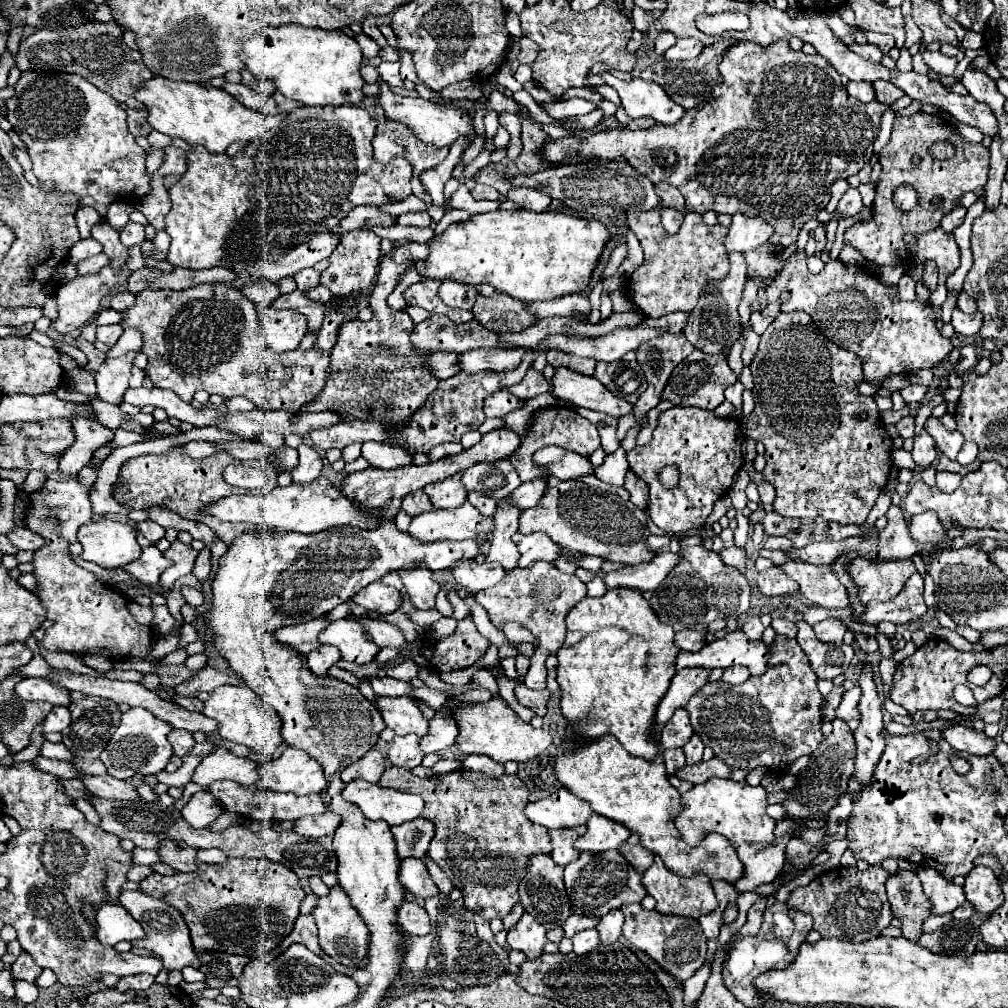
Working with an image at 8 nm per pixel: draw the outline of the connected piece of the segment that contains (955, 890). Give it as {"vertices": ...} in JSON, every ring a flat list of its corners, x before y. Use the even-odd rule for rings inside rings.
{"vertices":[[917,868,917,876,923,884,923,892,929,898,931,914,949,914,965,902,965,894,961,886,955,886,951,880,929,872,927,868]]}

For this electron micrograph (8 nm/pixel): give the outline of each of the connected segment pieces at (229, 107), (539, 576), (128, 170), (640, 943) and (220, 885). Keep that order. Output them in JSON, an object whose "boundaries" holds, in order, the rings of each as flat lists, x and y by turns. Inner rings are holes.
{"boundaries":[[[153,76,151,80,147,80,147,84,137,88,135,98,147,108,147,120,153,130,163,132,171,138,181,138,189,146,201,144,213,154,225,152,227,146,237,140,251,142,259,138,265,130,279,126,285,118,285,114,263,116,257,110,245,108,241,102,237,102,231,94,227,94,221,88,191,82,173,82,161,76]],[[535,564,533,568,517,568,513,572,505,574,505,580,501,584,481,590,475,594,477,604,481,604,489,616,491,622,499,628,505,622,519,622,525,628,529,628,537,638,539,646,531,658,531,670,525,676,525,686,533,690,543,690,547,684,547,668,545,668,545,658,551,652,557,652,563,642,565,642,565,616,569,610,579,604,587,596,587,586,581,582,575,574,563,574,551,564]],[[25,72,15,84,15,92,17,94,5,102,7,120,29,146,33,174,41,182,53,180,57,184,53,192,75,192,81,198,81,206,93,206,103,218,107,216,107,206,117,198,123,200,133,192,135,196,145,196,149,192,151,174,145,172,145,152,129,134,125,112,109,94,97,90,85,78,65,72]],[[641,904,623,906,621,912,625,914,625,924,623,924,625,940,631,942,637,950,645,952,649,958,653,958,677,982,685,982,687,978,693,976,693,972,697,972,705,964,707,940,697,920,681,916,661,916,657,910,641,908]],[[229,858,225,864,199,864,195,872,175,872,171,876,153,872,139,882,139,890,147,896,167,902,183,914,191,930,193,946,199,952,225,952,249,958,271,952,283,942,285,936,291,934,299,916,299,904,305,898,299,878,289,868,269,858]]]}

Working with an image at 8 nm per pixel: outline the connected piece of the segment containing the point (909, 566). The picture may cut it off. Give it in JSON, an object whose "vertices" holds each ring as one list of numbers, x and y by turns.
{"vertices":[[911,558,905,560,853,560,849,574,859,588,863,604,872,600,891,600,901,592,909,576,915,572]]}

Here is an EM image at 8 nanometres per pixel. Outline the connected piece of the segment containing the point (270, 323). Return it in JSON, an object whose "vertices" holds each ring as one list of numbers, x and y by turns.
{"vertices":[[257,306,259,324,273,352,295,350,307,332,307,318,297,310,275,310]]}

